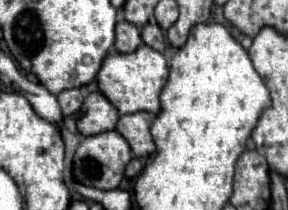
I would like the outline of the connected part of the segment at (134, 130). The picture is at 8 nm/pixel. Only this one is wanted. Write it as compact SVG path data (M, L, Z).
M133 113L119 117L117 131L127 139L135 157L147 157L155 151L155 143L149 131L151 121L153 121L151 113Z

